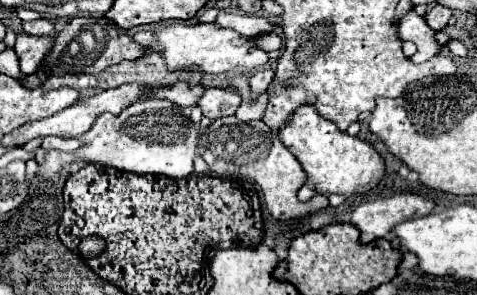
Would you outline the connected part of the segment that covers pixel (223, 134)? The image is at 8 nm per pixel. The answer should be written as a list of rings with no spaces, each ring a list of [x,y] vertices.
[[[219,118],[213,120],[199,136],[199,154],[207,162],[209,170],[219,178],[231,176],[247,176],[255,180],[265,196],[267,210],[275,220],[291,220],[303,218],[313,212],[319,212],[329,206],[327,196],[317,196],[309,202],[297,200],[297,190],[305,182],[305,172],[297,158],[281,144],[279,136],[269,142],[269,134],[265,134],[265,124],[261,120],[253,122],[237,122],[235,118]]]

